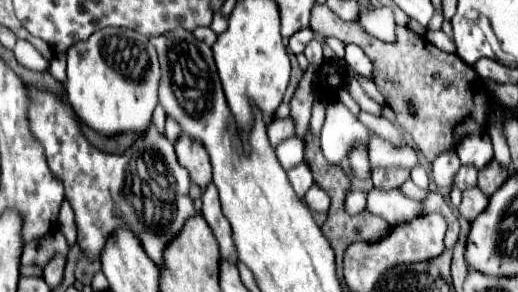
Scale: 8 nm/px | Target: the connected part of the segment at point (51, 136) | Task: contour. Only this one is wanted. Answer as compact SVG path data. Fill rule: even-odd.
M26 83L26 89L28 89L28 99L30 99L28 121L30 121L32 135L42 143L52 175L60 179L64 185L64 199L74 209L78 245L88 257L88 261L100 261L100 253L106 245L108 235L114 233L118 227L128 227L140 239L140 245L144 247L148 257L156 263L156 267L162 269L166 245L180 233L180 229L190 217L198 215L198 211L192 205L192 199L188 197L188 187L190 187L188 171L180 167L176 153L174 153L174 145L164 135L160 135L154 127L150 127L144 133L144 137L138 139L136 145L132 145L124 155L102 153L96 147L91 146L84 135L79 132L79 120L68 103L66 92L61 96L56 96L56 93L52 91L42 91L36 85L28 85L28 83ZM144 153L154 153L156 157L160 157L170 167L170 173L176 177L176 213L174 213L174 219L168 225L162 225L158 231L150 231L144 221L138 221L130 199L124 197L122 193L128 163Z

